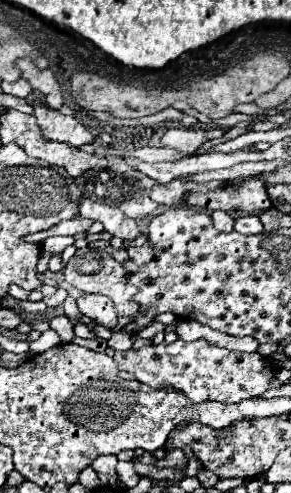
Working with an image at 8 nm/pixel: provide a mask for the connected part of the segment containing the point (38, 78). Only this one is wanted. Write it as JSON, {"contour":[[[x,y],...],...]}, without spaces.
{"contour":[[[23,58],[17,62],[17,66],[23,70],[23,78],[33,86],[33,90],[39,90],[47,102],[49,108],[59,110],[63,106],[63,96],[61,96],[61,86],[55,78],[55,74],[47,70],[39,70],[31,58]]]}

